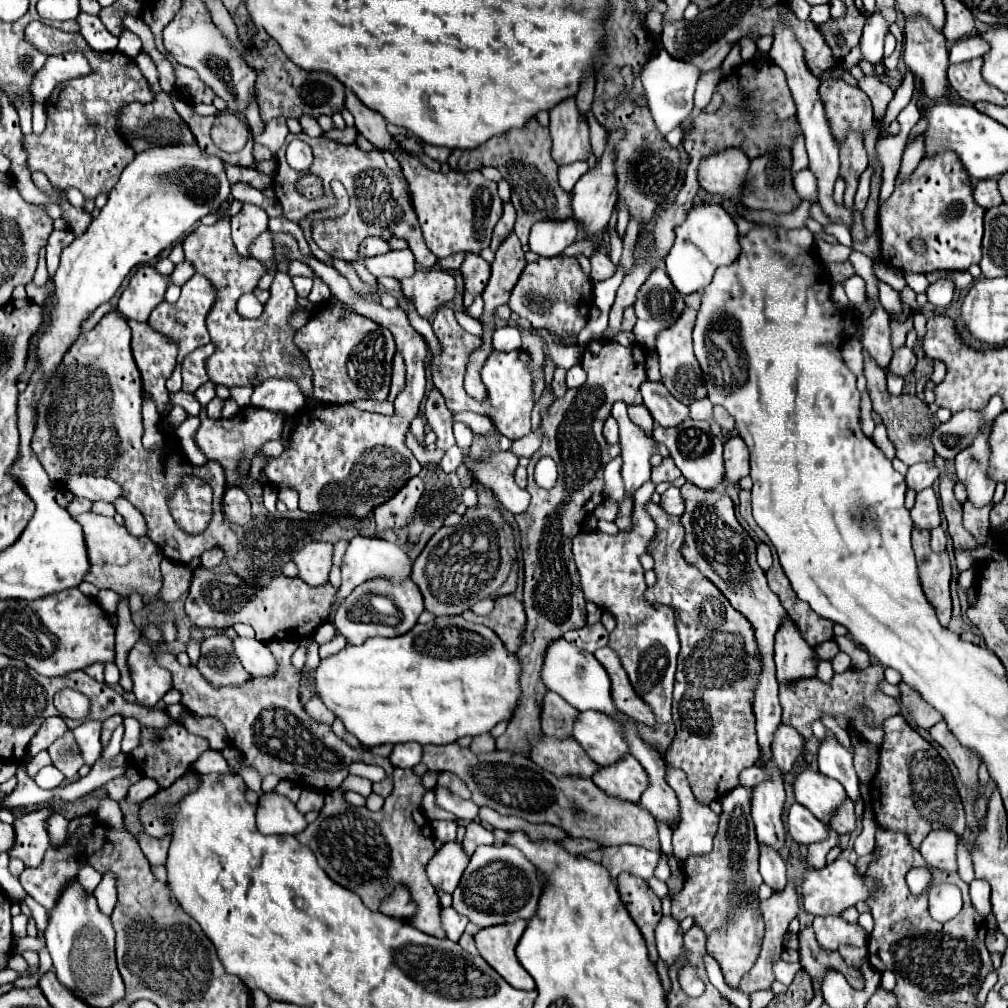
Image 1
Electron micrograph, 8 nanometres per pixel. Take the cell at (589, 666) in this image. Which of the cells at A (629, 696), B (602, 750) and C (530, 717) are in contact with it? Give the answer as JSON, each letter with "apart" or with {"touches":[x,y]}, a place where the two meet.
{"A":{"touches":[609,680]},"B":{"touches":[599,712]},"C":{"touches":[543,661]}}

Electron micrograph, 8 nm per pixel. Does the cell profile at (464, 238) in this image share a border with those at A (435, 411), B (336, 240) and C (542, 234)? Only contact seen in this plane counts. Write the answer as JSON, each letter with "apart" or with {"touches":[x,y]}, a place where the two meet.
{"A":"apart","B":{"touches":[421,229]},"C":"apart"}

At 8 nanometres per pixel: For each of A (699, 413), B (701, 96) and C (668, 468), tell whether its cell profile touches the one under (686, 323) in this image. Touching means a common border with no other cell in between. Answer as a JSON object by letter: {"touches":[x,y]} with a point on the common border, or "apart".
{"A":{"touches":[697,399]},"B":"apart","C":"apart"}

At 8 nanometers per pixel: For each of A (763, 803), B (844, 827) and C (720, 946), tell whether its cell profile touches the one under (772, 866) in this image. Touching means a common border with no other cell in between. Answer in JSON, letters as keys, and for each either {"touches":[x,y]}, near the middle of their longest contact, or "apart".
{"A":{"touches":[769,847]},"B":"apart","C":{"touches":[758,865]}}

